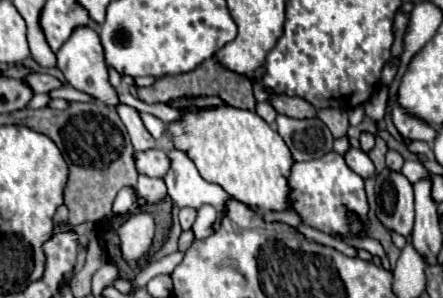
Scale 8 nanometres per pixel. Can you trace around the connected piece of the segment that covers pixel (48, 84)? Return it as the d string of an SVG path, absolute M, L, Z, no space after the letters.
M30 74L24 78L24 82L34 90L34 92L50 92L50 90L56 90L56 88L62 88L64 84L50 76L50 74Z

